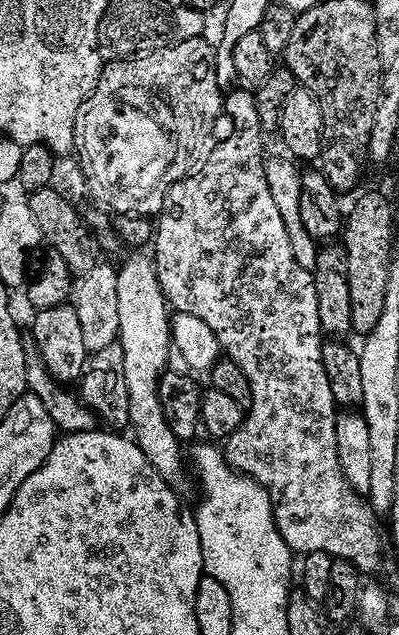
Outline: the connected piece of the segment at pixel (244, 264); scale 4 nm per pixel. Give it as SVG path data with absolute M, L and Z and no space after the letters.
M232 90L225 99L225 111L235 122L236 131L228 139L220 138L212 146L209 154L181 179L174 180L162 192L163 208L159 210L157 222L154 224L153 258L155 261L155 276L161 285L163 295L175 311L184 311L199 317L213 329L220 341L226 358L237 361L241 369L253 373L253 398L249 404L243 424L225 441L227 464L242 475L247 475L257 481L269 493L271 511L275 515L275 524L285 541L285 545L295 553L309 551L324 551L335 559L348 559L360 573L375 571L383 563L383 535L379 532L380 516L371 507L370 502L360 492L347 486L345 473L341 473L341 461L337 461L337 429L335 417L337 406L333 392L326 377L325 365L322 364L322 345L325 342L325 332L319 326L317 317L317 289L315 276L308 268L297 265L297 257L293 257L293 245L289 245L289 233L285 233L285 221L281 221L281 213L273 201L273 193L269 191L267 180L267 165L263 155L263 139L265 132L259 124L259 113L255 108L255 97L250 90Z

